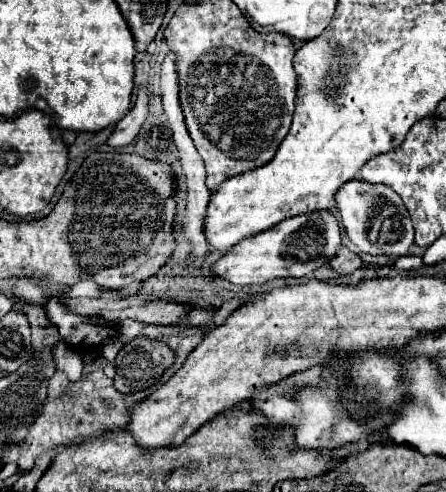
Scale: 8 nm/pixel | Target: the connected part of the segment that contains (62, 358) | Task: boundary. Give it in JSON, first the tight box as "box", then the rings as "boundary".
{"box":[54,343,84,381],"boundary":[[[58,343],[54,349],[54,361],[58,365],[58,371],[66,373],[70,381],[78,381],[82,377],[84,363],[78,357],[78,351],[66,343]]]}

